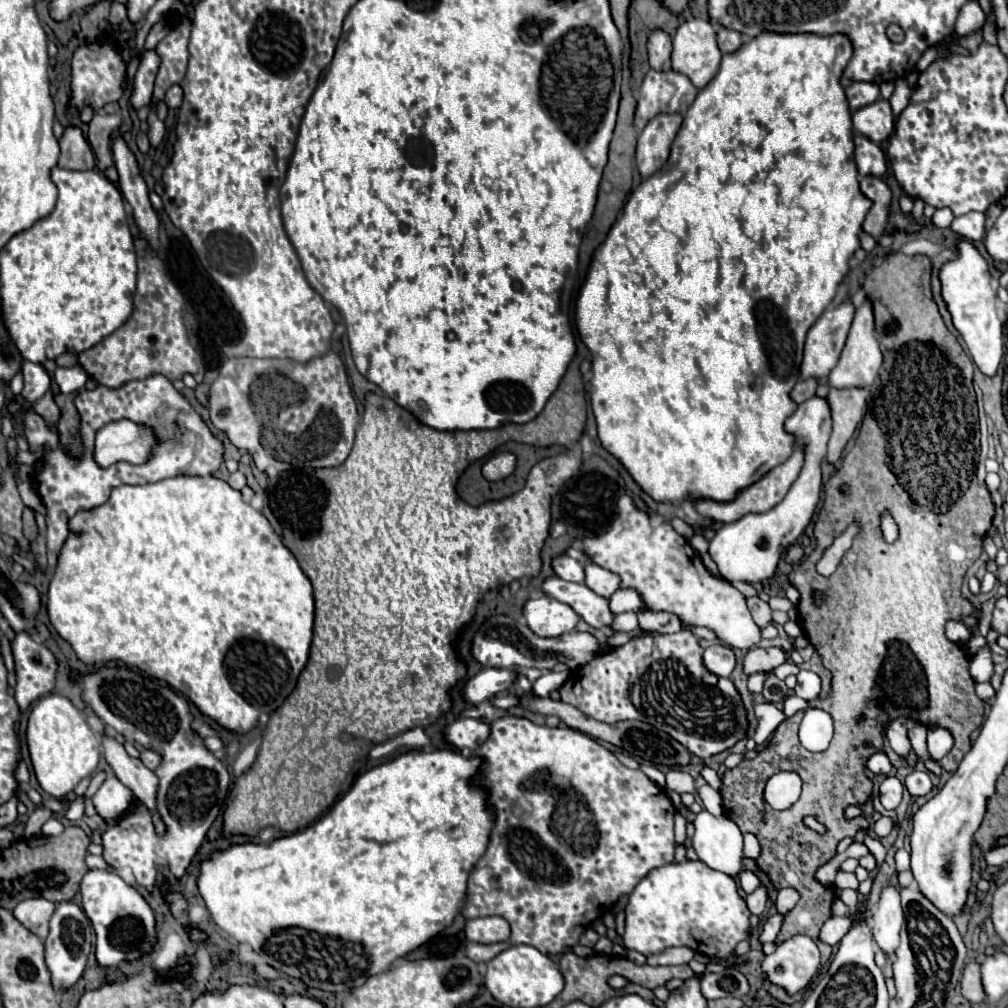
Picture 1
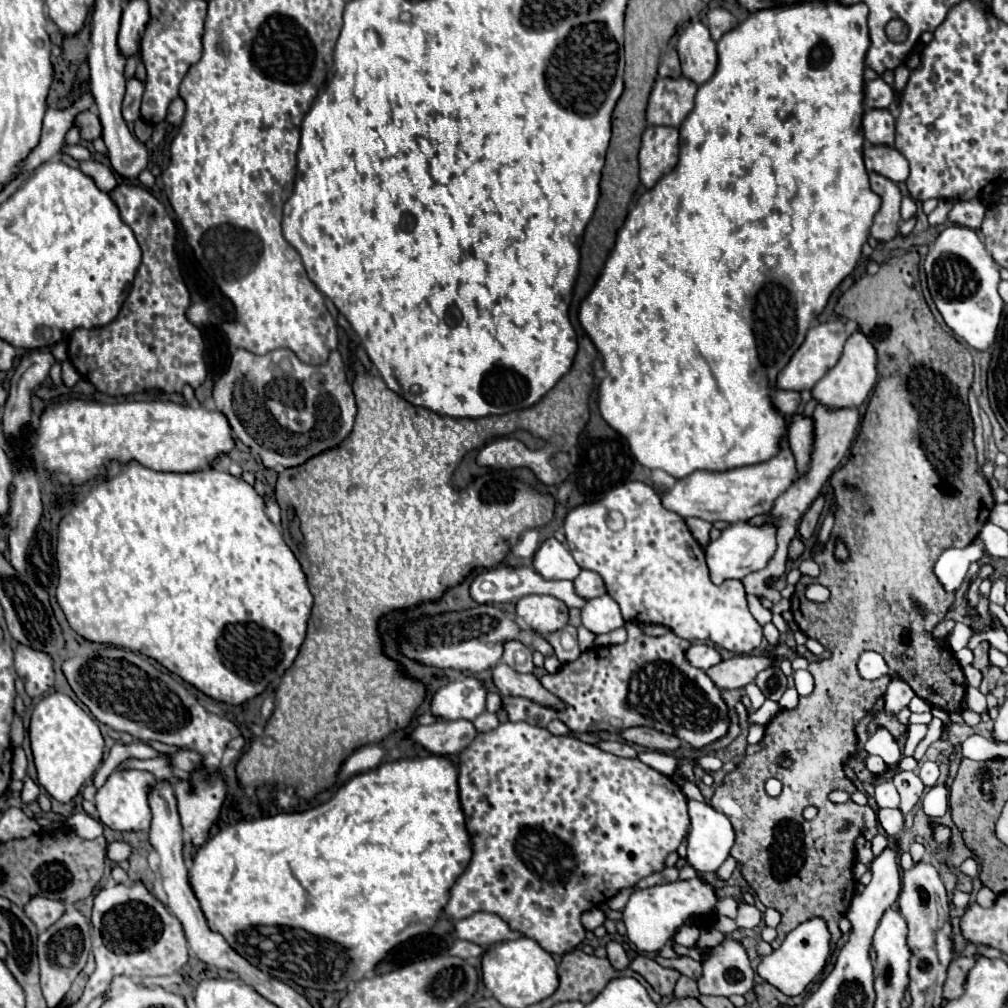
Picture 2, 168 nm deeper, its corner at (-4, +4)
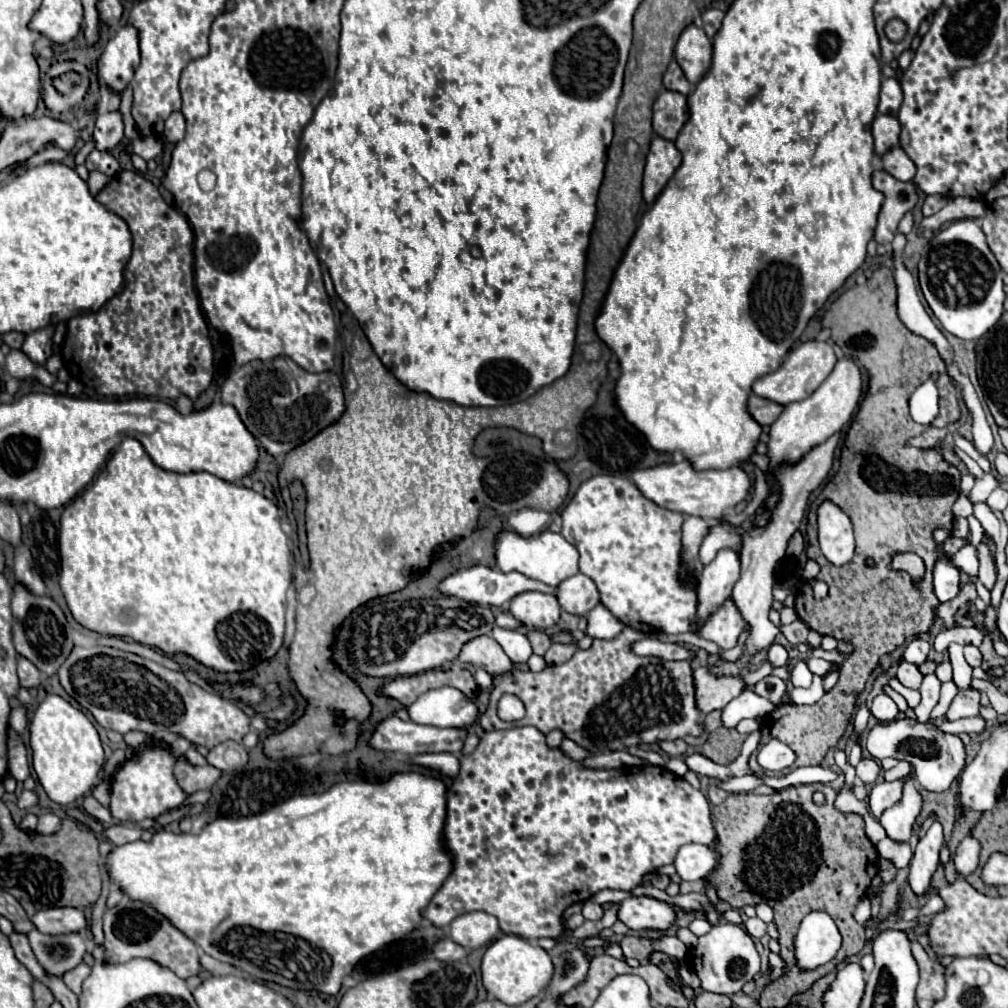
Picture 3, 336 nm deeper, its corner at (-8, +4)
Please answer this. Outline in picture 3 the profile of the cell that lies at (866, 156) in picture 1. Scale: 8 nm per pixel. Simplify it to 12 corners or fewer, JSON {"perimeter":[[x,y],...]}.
{"perimeter":[[901,146],[883,158],[883,170],[897,180],[913,180],[915,164]]}

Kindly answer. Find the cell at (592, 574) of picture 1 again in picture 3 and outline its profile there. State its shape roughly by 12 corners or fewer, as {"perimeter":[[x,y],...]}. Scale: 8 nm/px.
{"perimeter":[[575,574],[557,586],[561,610],[585,616],[599,604],[595,582]]}

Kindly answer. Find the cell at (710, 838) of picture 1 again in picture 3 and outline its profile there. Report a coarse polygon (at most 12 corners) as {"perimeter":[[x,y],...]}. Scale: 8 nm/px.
{"perimeter":[[687,844],[673,860],[681,880],[701,880],[717,864],[709,846]]}

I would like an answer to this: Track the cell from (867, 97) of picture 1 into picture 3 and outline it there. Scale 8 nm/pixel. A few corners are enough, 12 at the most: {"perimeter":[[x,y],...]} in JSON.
{"perimeter":[[895,78],[881,84],[879,114],[897,116],[903,90]]}

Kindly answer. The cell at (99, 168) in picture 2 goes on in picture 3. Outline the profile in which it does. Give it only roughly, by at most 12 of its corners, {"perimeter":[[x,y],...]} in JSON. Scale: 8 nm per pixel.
{"perimeter":[[91,172],[87,186],[97,194],[111,178],[101,172]]}

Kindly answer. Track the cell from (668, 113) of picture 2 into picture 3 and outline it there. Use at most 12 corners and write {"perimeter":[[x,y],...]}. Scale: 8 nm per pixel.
{"perimeter":[[663,92],[653,105],[653,130],[675,140],[687,122],[683,94]]}

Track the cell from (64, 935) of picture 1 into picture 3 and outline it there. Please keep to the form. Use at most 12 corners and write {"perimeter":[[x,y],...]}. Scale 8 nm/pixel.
{"perimeter":[[29,932],[39,964],[55,976],[81,964],[79,934]]}

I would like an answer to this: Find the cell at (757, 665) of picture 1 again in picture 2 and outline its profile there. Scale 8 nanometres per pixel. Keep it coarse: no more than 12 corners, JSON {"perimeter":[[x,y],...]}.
{"perimeter":[[735,654],[707,670],[717,688],[743,688],[775,662]]}

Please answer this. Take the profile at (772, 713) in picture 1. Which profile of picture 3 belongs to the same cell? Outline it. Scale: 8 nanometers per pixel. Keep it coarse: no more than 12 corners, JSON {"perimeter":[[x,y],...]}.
{"perimeter":[[746,688],[721,712],[732,729],[743,719],[765,717],[775,708]]}

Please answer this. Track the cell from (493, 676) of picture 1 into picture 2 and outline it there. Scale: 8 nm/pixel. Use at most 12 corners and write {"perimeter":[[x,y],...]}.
{"perimeter":[[465,676],[435,692],[431,712],[475,720],[485,710],[485,684]]}

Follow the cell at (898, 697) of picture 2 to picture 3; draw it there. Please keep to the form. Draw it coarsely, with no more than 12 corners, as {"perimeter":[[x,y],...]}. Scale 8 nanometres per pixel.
{"perimeter":[[899,662],[897,674],[903,686],[917,690],[923,674],[915,664]]}

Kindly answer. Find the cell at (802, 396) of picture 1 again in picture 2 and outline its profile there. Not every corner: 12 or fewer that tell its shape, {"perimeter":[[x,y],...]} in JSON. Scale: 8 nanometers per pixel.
{"perimeter":[[775,390],[773,404],[781,414],[791,414],[801,404],[801,394]]}

